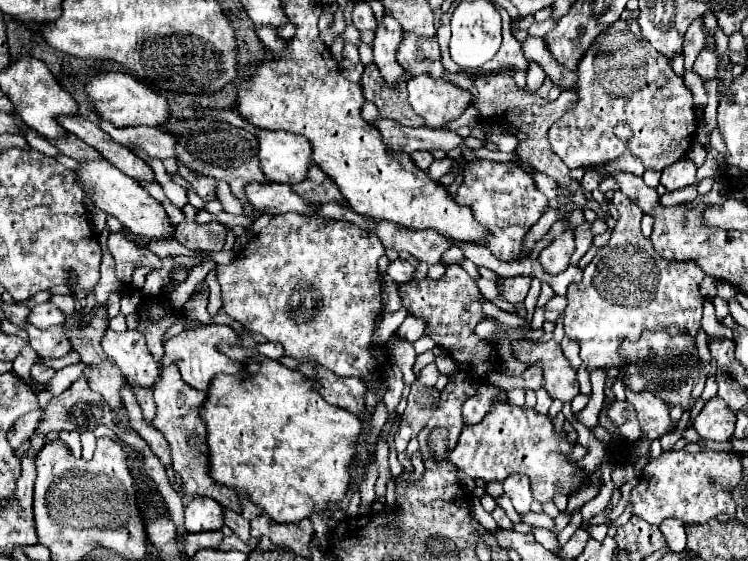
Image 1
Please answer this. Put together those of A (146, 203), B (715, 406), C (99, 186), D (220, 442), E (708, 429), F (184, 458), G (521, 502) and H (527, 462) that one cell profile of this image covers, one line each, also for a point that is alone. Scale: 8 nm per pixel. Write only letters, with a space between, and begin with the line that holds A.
A C
B E
D
F
G
H

